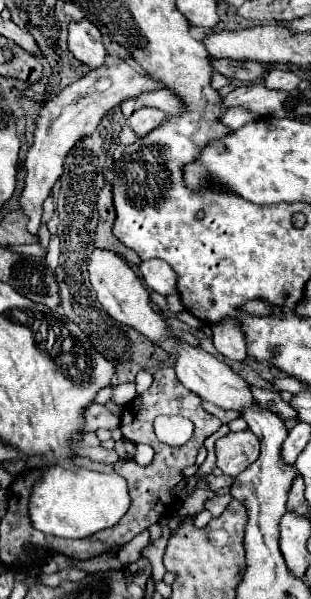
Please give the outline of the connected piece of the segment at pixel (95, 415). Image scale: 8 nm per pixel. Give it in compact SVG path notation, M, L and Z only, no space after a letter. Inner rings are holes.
M89 405L85 407L85 413L83 413L83 433L89 433L89 431L95 431L95 429L115 429L119 427L119 415L113 415L105 409L105 405Z

